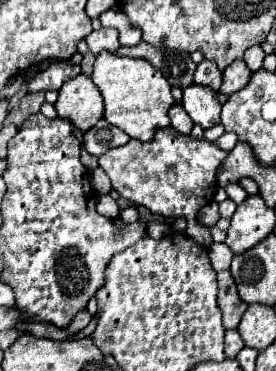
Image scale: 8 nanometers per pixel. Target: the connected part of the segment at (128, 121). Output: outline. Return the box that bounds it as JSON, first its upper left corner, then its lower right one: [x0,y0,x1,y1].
[91,52,175,142]

